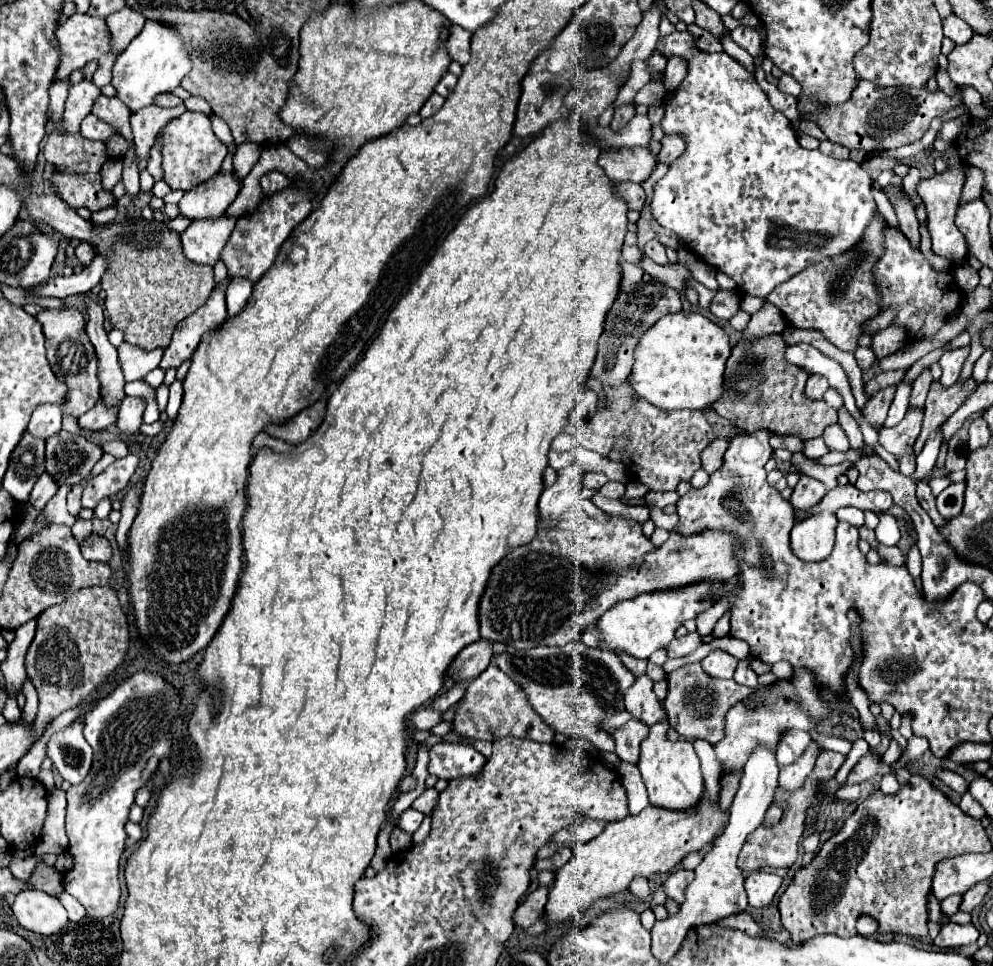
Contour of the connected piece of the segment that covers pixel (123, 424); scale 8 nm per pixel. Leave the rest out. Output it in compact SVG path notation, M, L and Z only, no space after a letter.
M124 397L118 409L118 421L116 427L126 435L136 435L138 427L142 425L142 413L144 413L146 401L142 397Z

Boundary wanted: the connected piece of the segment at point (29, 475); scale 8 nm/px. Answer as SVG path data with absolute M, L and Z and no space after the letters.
M26 431L22 441L12 451L2 487L16 501L28 501L28 495L36 479L44 473L44 445L46 445L44 441L32 437Z

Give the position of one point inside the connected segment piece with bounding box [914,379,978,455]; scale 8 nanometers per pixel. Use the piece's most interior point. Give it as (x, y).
(941, 403)

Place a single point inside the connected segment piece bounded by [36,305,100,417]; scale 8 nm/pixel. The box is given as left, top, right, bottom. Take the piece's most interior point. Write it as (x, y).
(72, 357)

